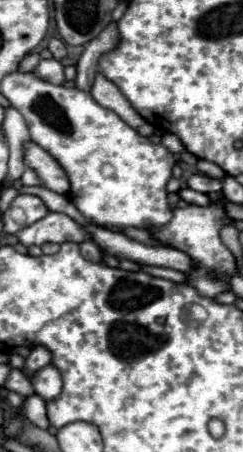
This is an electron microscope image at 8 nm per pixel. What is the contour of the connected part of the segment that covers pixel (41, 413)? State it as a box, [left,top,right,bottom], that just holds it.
[23,395,49,429]

